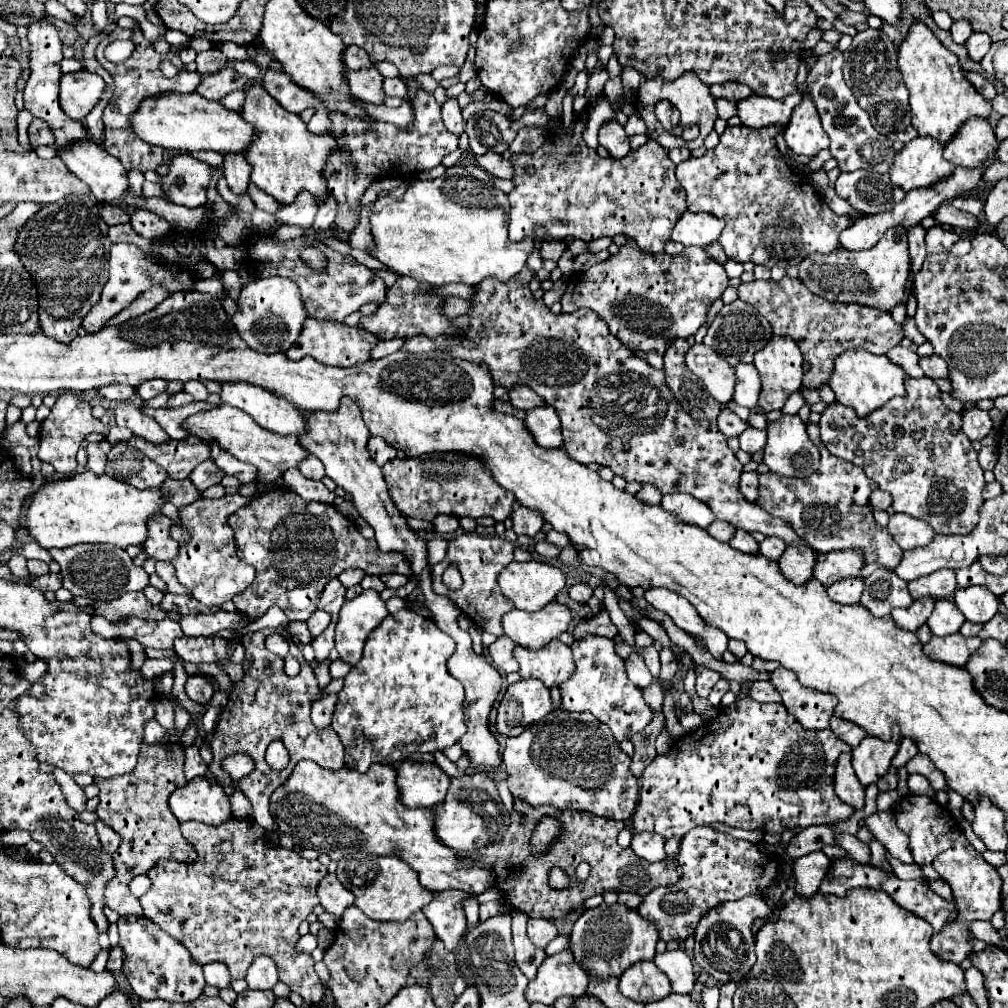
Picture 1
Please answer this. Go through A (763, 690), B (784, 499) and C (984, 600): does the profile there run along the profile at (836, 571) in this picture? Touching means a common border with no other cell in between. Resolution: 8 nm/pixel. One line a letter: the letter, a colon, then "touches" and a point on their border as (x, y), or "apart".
A: apart
B: touches (844, 549)
C: apart

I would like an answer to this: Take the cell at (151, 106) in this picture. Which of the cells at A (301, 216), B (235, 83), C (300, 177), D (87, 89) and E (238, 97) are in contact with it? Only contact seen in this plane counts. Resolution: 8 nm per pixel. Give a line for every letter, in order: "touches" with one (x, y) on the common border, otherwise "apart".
A: apart
B: touches (206, 98)
C: touches (249, 125)
D: apart
E: touches (228, 108)

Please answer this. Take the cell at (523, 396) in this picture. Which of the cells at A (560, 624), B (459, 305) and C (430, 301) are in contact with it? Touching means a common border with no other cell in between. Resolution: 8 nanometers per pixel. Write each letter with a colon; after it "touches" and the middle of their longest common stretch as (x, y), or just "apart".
A: apart
B: apart
C: touches (531, 389)

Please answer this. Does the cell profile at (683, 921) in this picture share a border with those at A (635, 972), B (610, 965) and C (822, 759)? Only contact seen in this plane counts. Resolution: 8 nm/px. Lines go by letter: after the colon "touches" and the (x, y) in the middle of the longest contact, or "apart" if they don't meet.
A: apart
B: touches (649, 921)
C: touches (692, 829)

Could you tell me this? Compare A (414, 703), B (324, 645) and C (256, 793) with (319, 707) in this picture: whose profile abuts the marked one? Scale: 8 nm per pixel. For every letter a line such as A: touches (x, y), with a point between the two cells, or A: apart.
A: touches (333, 709)
B: apart
C: touches (312, 721)

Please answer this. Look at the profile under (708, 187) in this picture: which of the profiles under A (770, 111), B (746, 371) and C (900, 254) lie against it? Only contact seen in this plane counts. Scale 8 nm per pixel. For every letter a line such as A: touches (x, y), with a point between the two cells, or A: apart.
A: touches (763, 126)
B: apart
C: touches (817, 252)

